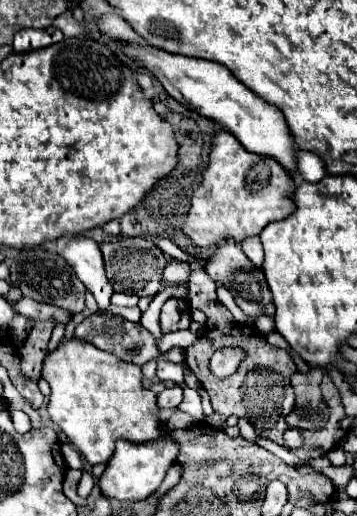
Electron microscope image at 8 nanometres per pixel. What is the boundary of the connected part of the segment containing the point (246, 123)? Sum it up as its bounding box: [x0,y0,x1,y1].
[124,45,298,175]

